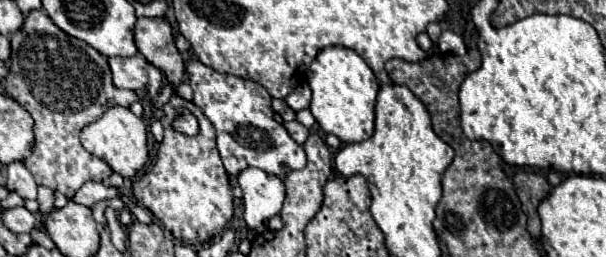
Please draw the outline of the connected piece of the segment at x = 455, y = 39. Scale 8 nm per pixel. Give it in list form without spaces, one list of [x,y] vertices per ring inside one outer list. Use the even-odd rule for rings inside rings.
[[[445,29],[445,31],[441,33],[437,47],[441,49],[441,53],[465,55],[465,43],[463,43],[463,39],[461,39],[457,33],[453,33],[451,29]]]

